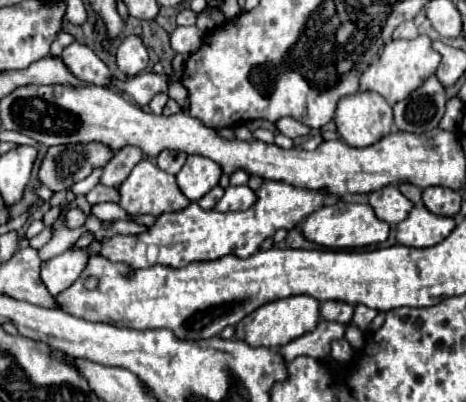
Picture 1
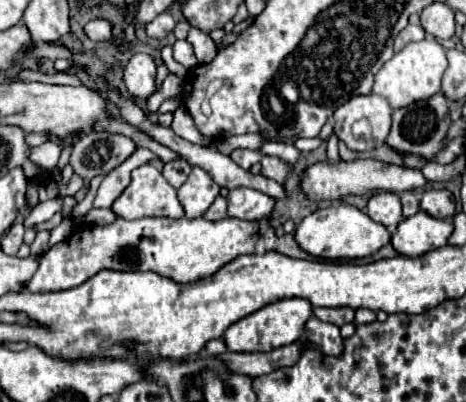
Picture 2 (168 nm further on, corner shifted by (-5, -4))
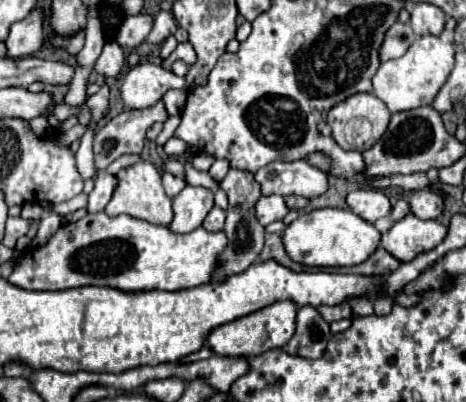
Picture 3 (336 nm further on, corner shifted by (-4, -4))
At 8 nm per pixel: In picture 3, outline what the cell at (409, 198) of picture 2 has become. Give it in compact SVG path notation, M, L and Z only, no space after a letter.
M398 199L392 207L392 213L390 213L390 221L400 221L402 217L406 217L410 213L410 207L404 199Z

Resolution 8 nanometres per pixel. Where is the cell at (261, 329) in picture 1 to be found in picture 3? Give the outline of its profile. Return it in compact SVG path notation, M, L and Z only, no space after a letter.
M278 301L260 311L254 311L250 315L244 315L240 319L234 319L230 323L216 327L206 337L206 345L216 355L254 357L254 355L262 355L268 349L284 347L290 341L290 337L294 335L294 327L296 327L296 305L292 301Z

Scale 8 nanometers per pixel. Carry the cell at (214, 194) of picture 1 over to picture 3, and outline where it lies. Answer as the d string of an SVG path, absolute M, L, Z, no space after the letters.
M214 207L210 213L208 213L208 217L204 219L204 223L202 223L202 227L206 229L206 231L220 231L222 227L224 227L224 219L226 219L226 213L220 209L220 207Z

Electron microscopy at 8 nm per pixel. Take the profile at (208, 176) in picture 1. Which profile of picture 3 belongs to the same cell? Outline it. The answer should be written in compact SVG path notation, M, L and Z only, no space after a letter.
M186 185L172 201L174 219L168 225L168 229L174 233L190 233L202 225L204 217L212 207L214 207L214 193L210 189Z

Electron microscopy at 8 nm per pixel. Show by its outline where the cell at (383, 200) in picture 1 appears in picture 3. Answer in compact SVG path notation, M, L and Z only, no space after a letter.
M364 187L364 189L352 191L348 193L346 203L352 213L366 219L368 223L374 223L376 219L390 215L390 201L380 189Z

